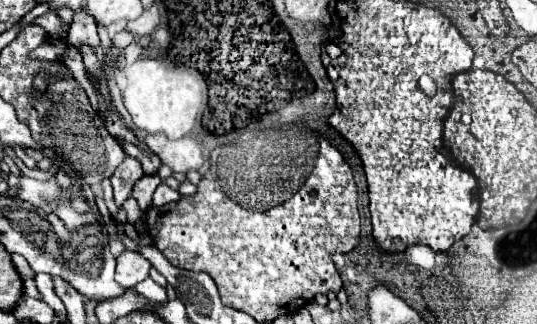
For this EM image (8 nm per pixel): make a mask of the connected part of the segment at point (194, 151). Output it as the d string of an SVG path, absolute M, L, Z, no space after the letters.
M148 134L144 138L146 146L162 160L162 164L170 166L172 172L190 172L202 166L202 152L194 138L184 136L180 140L168 140L166 136Z

